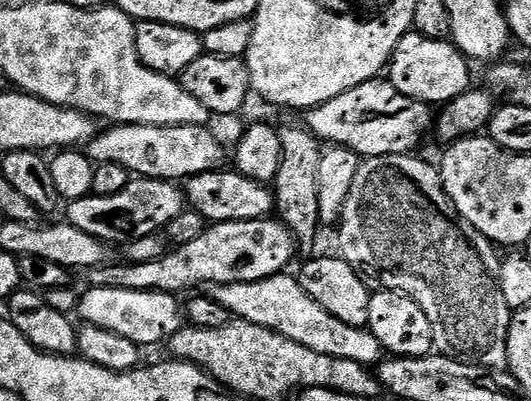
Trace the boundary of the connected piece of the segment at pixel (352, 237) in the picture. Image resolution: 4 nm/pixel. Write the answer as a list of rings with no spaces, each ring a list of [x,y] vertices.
[[[408,154],[405,156],[368,156],[362,161],[353,178],[353,186],[349,190],[349,198],[343,207],[343,213],[339,215],[339,248],[344,260],[348,260],[353,266],[353,270],[360,272],[372,285],[380,289],[401,292],[409,299],[415,300],[417,306],[421,308],[429,318],[433,326],[433,338],[435,339],[434,351],[440,356],[448,356],[454,360],[460,360],[466,364],[476,364],[478,368],[493,368],[503,370],[507,368],[507,335],[513,310],[505,302],[505,294],[501,294],[499,285],[499,266],[501,256],[498,256],[496,245],[491,243],[485,234],[477,230],[477,226],[469,226],[465,218],[453,206],[453,202],[445,194],[443,183],[439,177],[438,167],[427,160],[418,160],[418,155]]]

